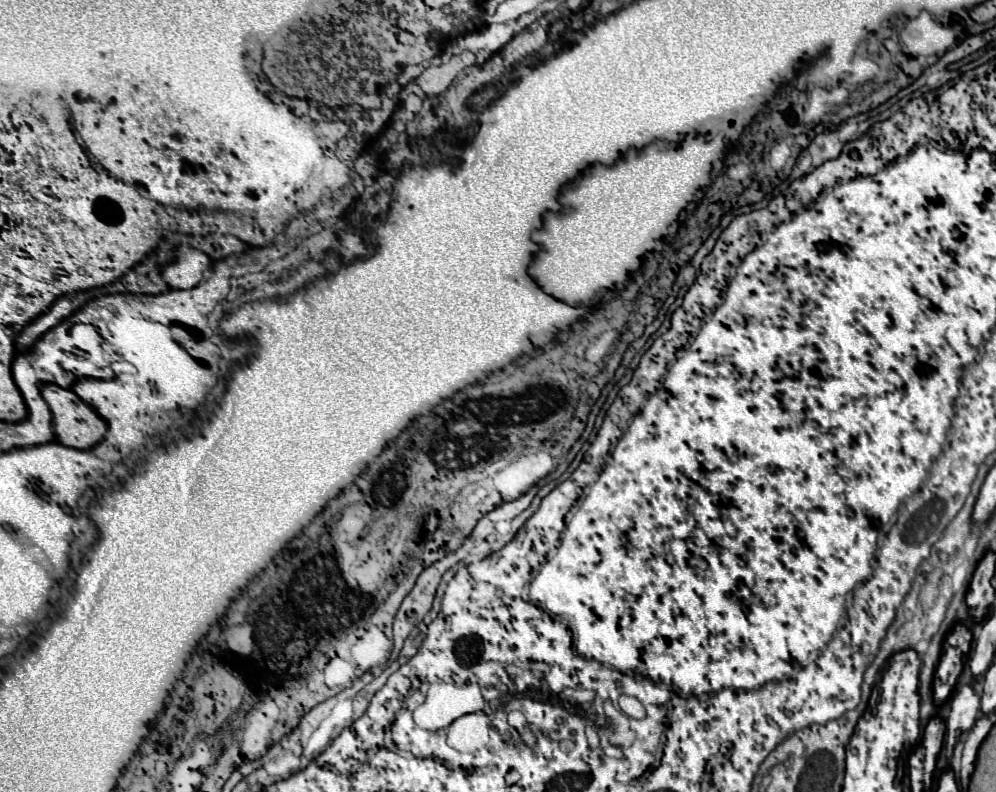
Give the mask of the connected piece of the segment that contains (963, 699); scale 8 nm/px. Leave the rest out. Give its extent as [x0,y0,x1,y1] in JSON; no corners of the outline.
[946,685,980,757]

